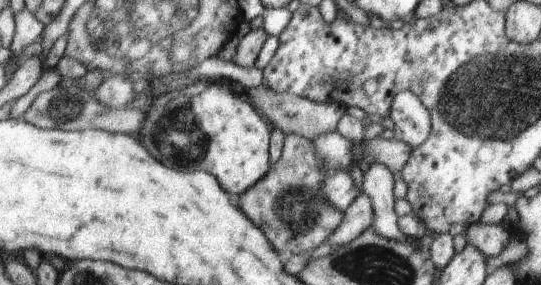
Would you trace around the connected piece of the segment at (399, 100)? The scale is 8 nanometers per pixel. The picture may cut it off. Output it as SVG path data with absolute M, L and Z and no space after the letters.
M411 91L400 92L392 102L389 117L393 120L394 137L413 148L422 145L433 131L431 111Z

